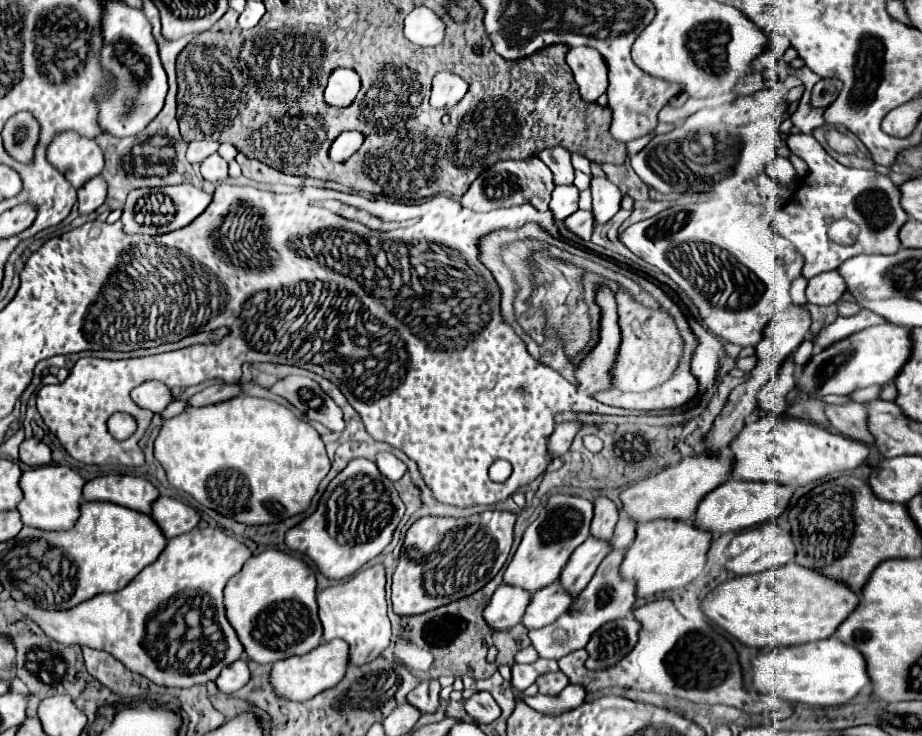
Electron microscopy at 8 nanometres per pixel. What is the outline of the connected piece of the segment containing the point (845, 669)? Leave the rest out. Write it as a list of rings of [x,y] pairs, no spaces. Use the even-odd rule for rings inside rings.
[[[837,636],[829,640],[789,646],[781,650],[773,650],[769,654],[759,654],[753,660],[753,688],[757,692],[773,694],[781,700],[793,704],[809,704],[809,706],[839,706],[851,702],[865,686],[869,686],[869,674],[863,654],[841,642]]]

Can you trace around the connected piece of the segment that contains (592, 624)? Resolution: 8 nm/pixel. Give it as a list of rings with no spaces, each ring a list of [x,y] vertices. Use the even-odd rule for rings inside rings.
[[[611,550],[611,554],[605,556],[605,560],[599,564],[593,580],[589,582],[589,586],[577,596],[575,604],[571,606],[569,614],[563,614],[561,618],[557,618],[553,624],[547,624],[539,630],[529,632],[531,644],[537,650],[539,658],[551,658],[551,660],[559,660],[575,650],[585,648],[585,644],[589,642],[591,634],[605,622],[617,620],[627,616],[627,612],[631,612],[635,600],[637,600],[637,584],[633,580],[625,580],[619,574],[619,564],[625,556],[625,550]]]

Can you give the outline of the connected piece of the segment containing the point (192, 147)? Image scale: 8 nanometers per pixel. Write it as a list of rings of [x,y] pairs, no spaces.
[[[201,140],[201,142],[189,142],[189,148],[187,148],[187,160],[191,164],[201,164],[207,156],[211,156],[213,152],[217,152],[219,148],[219,142],[213,142],[213,140]]]

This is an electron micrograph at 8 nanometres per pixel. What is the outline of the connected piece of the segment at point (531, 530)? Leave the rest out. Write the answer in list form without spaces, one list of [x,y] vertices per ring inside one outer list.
[[[553,494],[539,516],[527,526],[523,540],[505,568],[503,582],[521,586],[529,592],[537,592],[559,580],[563,566],[567,564],[573,550],[589,538],[589,524],[593,518],[593,504],[581,496]]]

